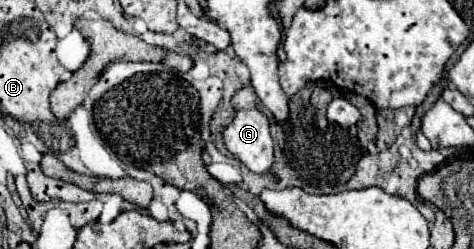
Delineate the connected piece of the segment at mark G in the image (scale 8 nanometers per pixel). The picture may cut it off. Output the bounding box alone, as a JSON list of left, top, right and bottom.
[223,82,273,174]

